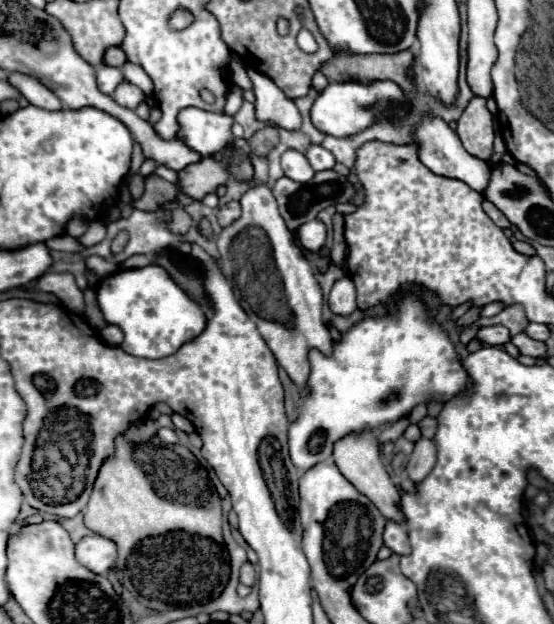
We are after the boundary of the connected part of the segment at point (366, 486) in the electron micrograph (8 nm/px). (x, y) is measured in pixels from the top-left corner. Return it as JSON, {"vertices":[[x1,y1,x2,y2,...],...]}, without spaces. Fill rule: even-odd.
{"vertices":[[367,432,367,434,349,434,345,436,343,440,339,440,335,444,335,450,333,450,333,462,337,464,337,468,341,470,341,474,361,492,365,494,379,510,381,514,387,518,387,520,393,520,397,524,403,524,405,522,405,516,403,516,403,510,401,510,401,496,399,496,399,490,395,488,395,484,391,482,387,470,383,468,381,464,381,458,379,458,379,442,375,438,375,434]]}

